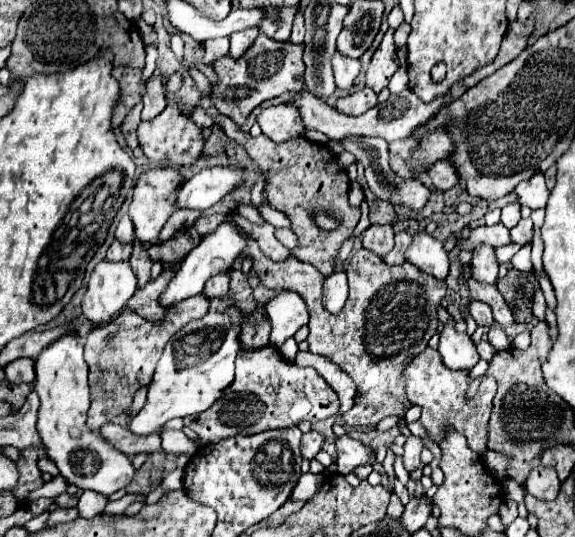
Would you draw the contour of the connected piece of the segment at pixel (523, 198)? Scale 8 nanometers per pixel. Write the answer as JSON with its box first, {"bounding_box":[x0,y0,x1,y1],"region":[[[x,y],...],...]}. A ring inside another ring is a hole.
{"bounding_box":[516,173,550,209],"region":[[[536,173],[532,179],[522,181],[516,187],[516,195],[518,195],[520,205],[526,205],[530,209],[546,207],[546,201],[548,201],[550,191],[548,191],[548,187],[544,183],[544,175],[542,173]]]}

